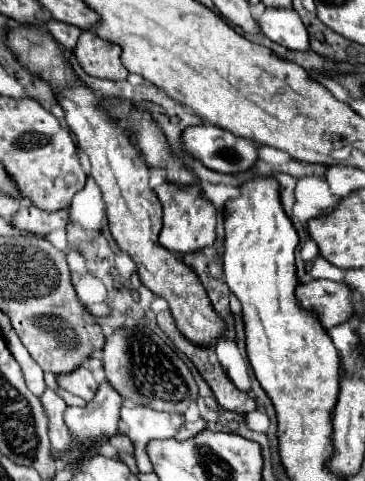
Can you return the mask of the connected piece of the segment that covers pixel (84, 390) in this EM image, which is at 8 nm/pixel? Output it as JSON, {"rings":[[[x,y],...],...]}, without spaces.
{"rings":[[[81,366],[81,370],[77,370],[77,372],[69,374],[69,376],[59,376],[57,382],[59,382],[61,388],[65,388],[67,392],[71,392],[75,396],[85,398],[87,402],[93,400],[95,392],[99,388],[97,382],[95,382],[95,378],[93,378],[93,374],[85,366]]]}

